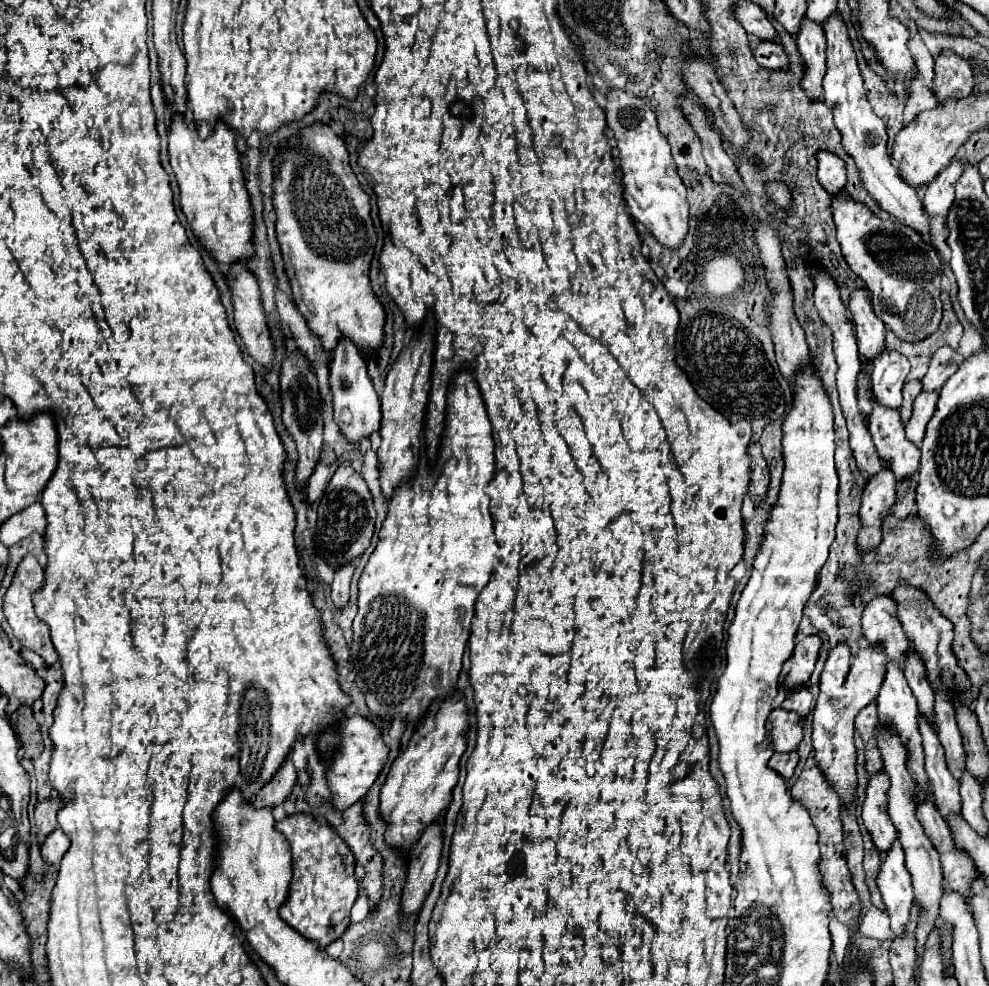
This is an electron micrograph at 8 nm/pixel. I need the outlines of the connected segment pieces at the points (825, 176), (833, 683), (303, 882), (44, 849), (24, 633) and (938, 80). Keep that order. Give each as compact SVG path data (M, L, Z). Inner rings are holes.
M829 151L817 153L817 179L829 191L835 193L837 189L845 187L845 163L837 155Z
M837 643L833 649L829 649L829 657L825 661L825 667L820 676L817 705L813 709L815 763L821 769L825 781L839 795L843 807L853 803L853 795L857 791L855 745L853 745L855 715L875 699L875 691L879 691L879 683L885 677L887 657L881 645L867 645L867 647L861 647L859 653L853 657L851 669L849 669L849 661L851 661L851 649L847 643Z
M289 815L277 823L277 829L285 835L293 853L293 877L289 883L289 895L279 909L281 919L325 949L331 941L339 939L351 923L349 911L357 899L357 879L353 879L355 857L329 825L319 825L311 815ZM337 911L345 911L345 917L343 921L333 923Z
M57 827L41 845L41 857L45 857L45 861L55 865L63 859L67 849L69 849L69 837L65 837L65 833Z
M27 553L27 555L23 557L23 561L19 563L15 575L13 575L11 587L9 587L7 593L5 593L3 613L5 613L5 619L9 621L15 637L21 641L21 645L27 647L27 649L33 649L33 651L39 653L49 665L53 665L59 655L57 655L57 651L55 651L55 647L53 647L53 643L51 643L51 639L49 639L49 625L35 615L35 607L33 607L33 601L31 601L33 591L37 591L41 585L43 585L43 567L41 567L39 561L35 559L35 555Z
M943 53L935 61L935 93L937 101L963 99L973 93L973 69L971 65L951 53Z

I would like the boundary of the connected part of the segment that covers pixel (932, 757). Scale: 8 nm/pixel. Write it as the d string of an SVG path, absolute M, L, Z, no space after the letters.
M919 713L919 733L923 737L925 749L925 771L931 781L937 807L941 809L943 817L947 817L949 813L959 813L961 811L959 781L951 775L945 759L945 749L939 743L937 731L923 713Z

